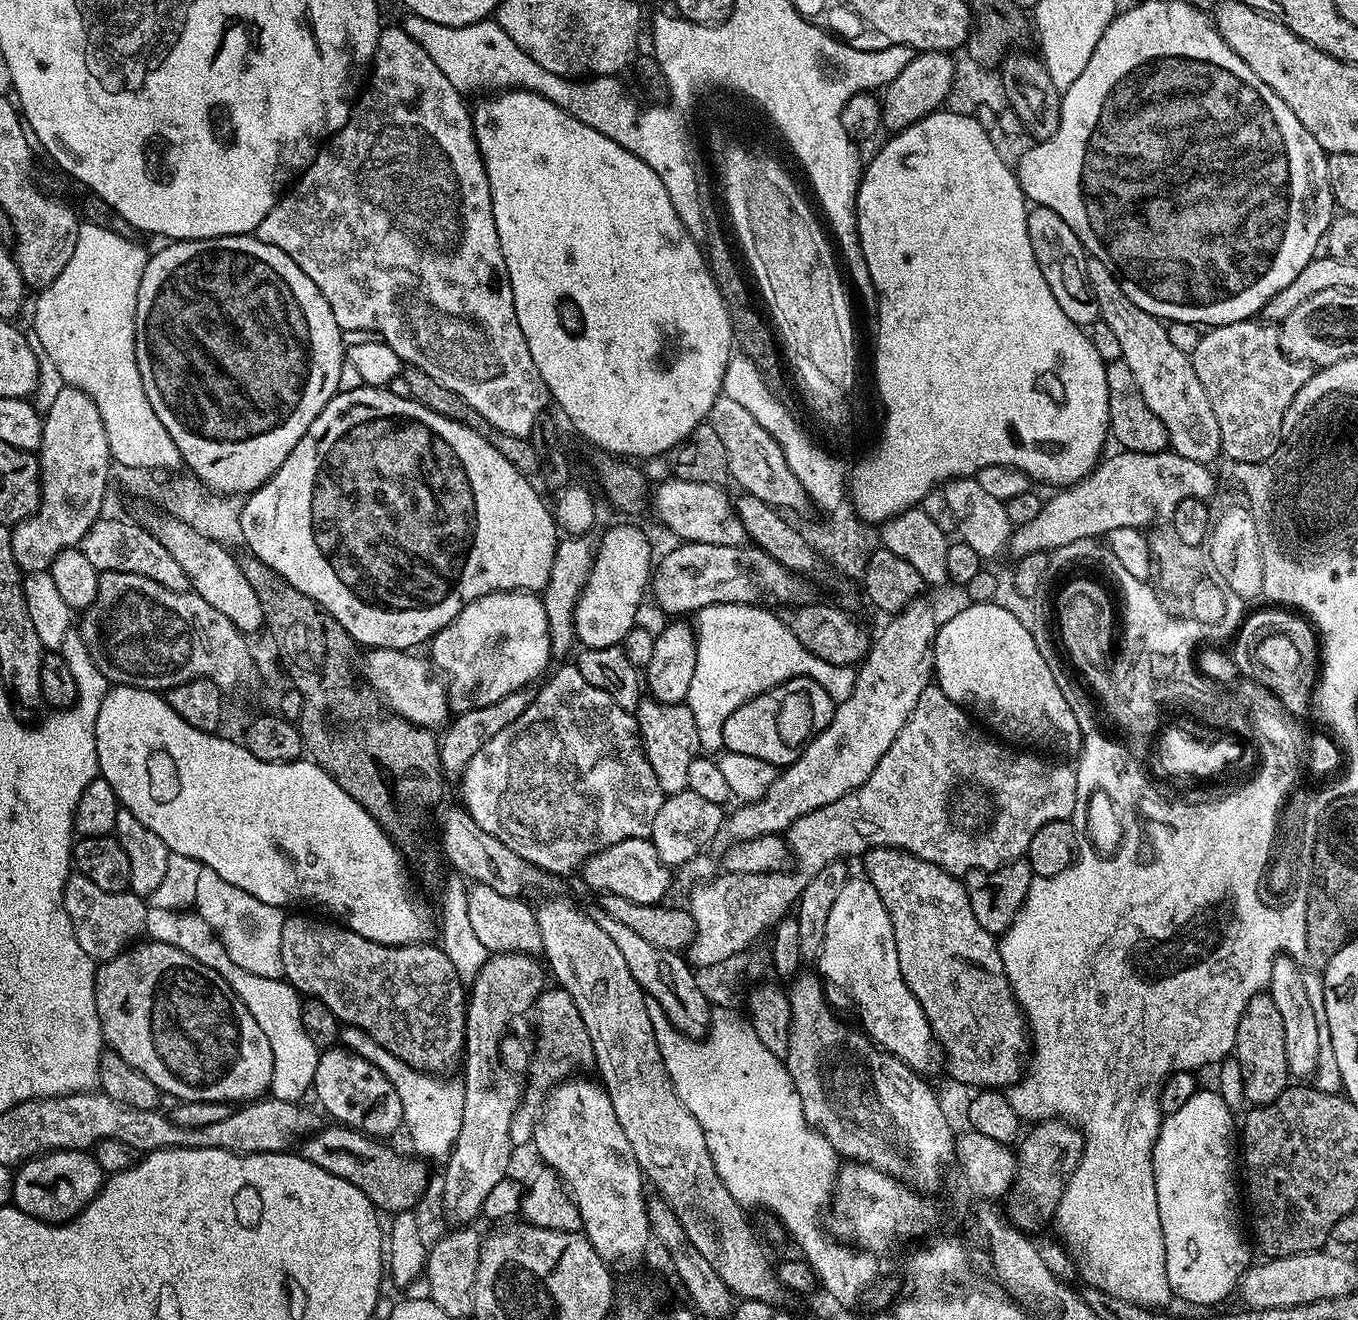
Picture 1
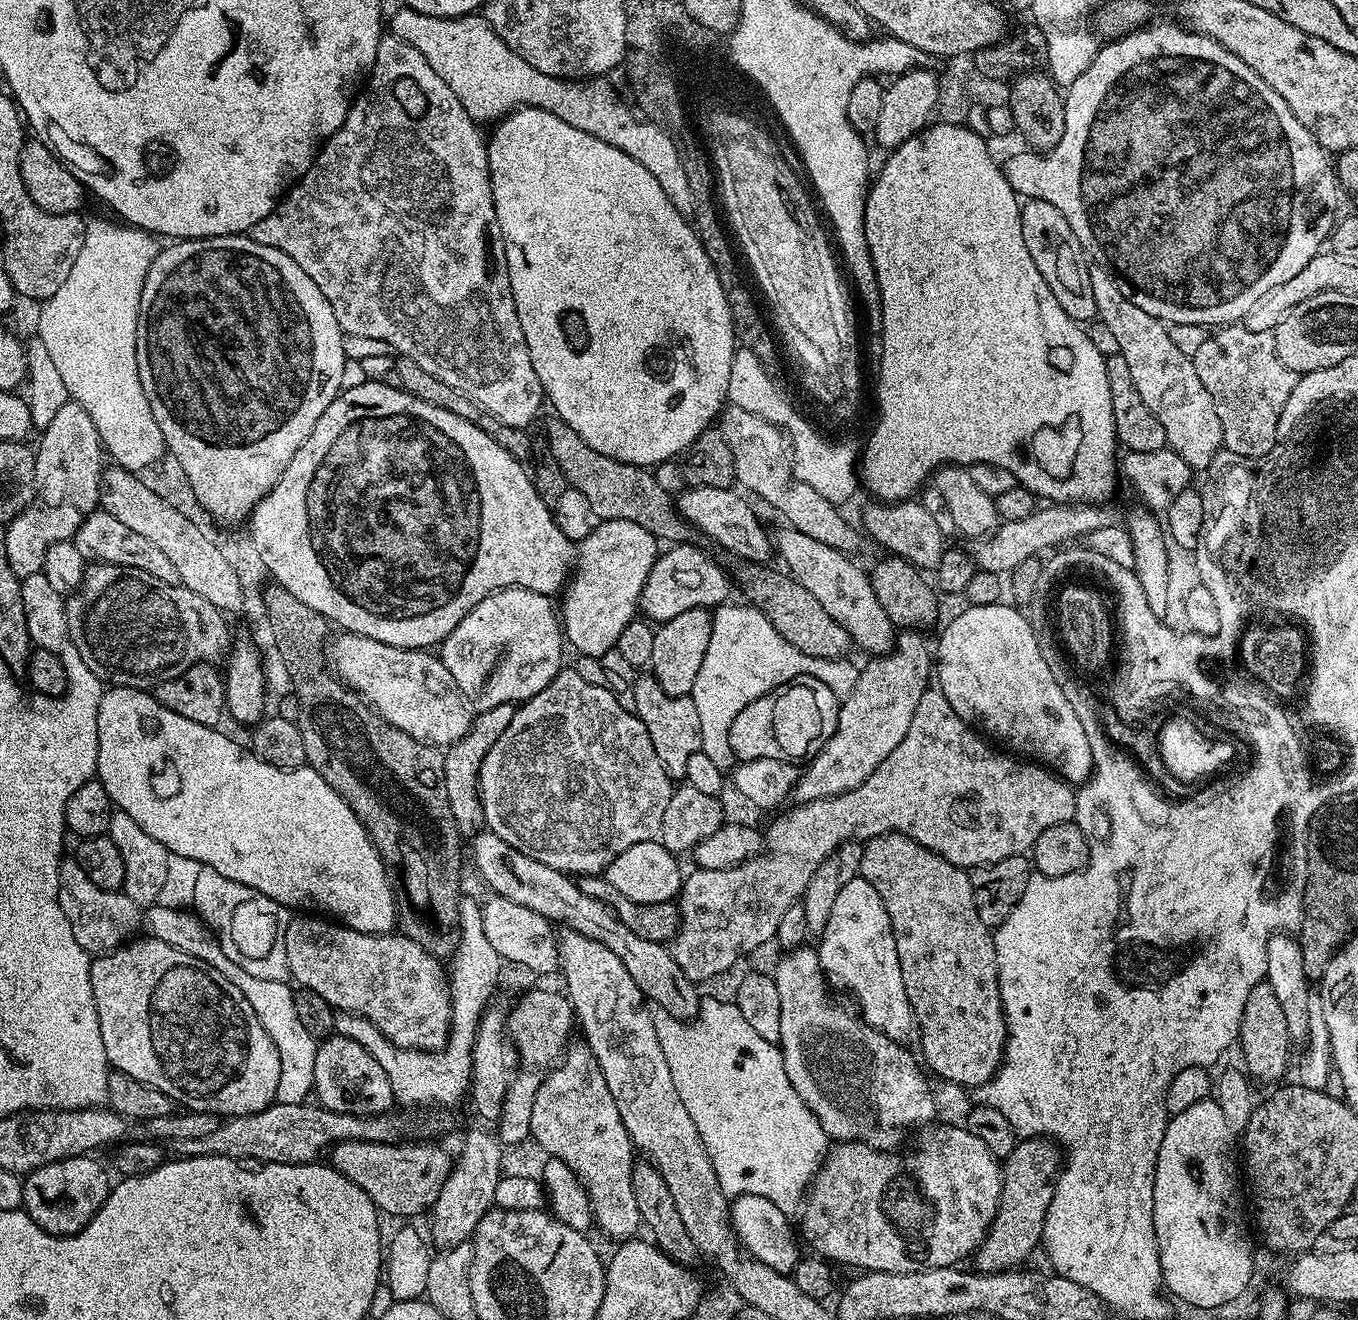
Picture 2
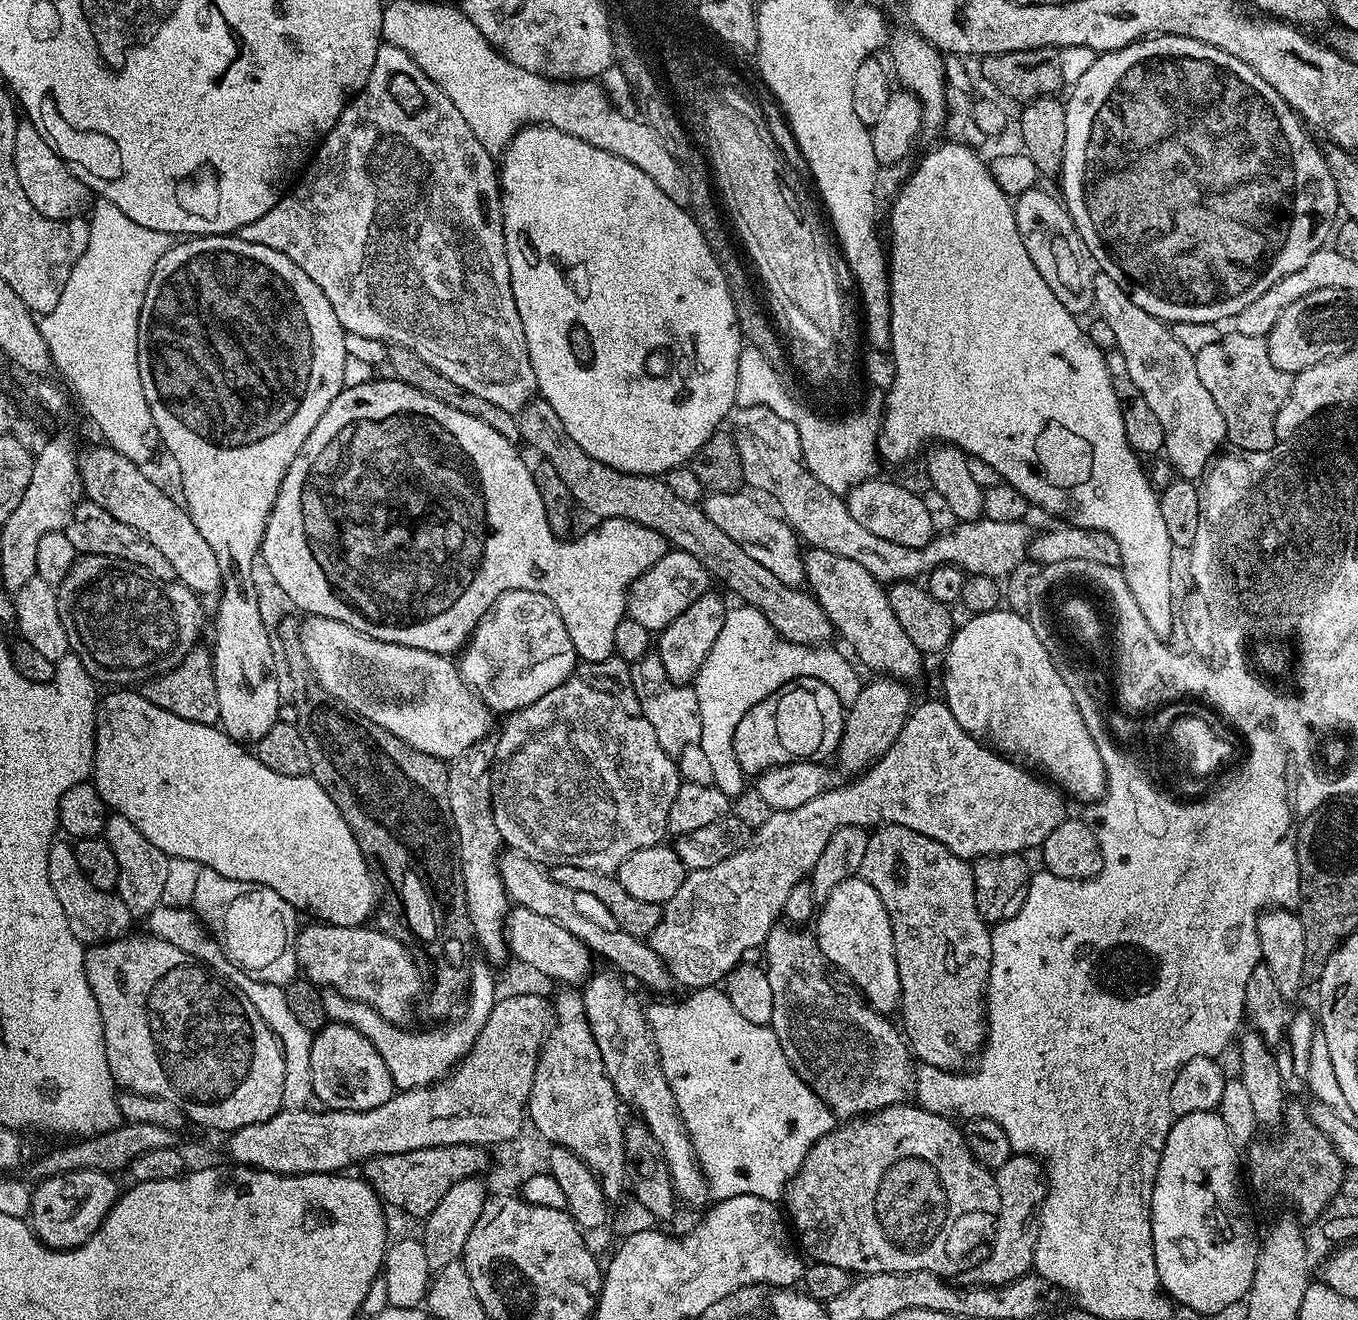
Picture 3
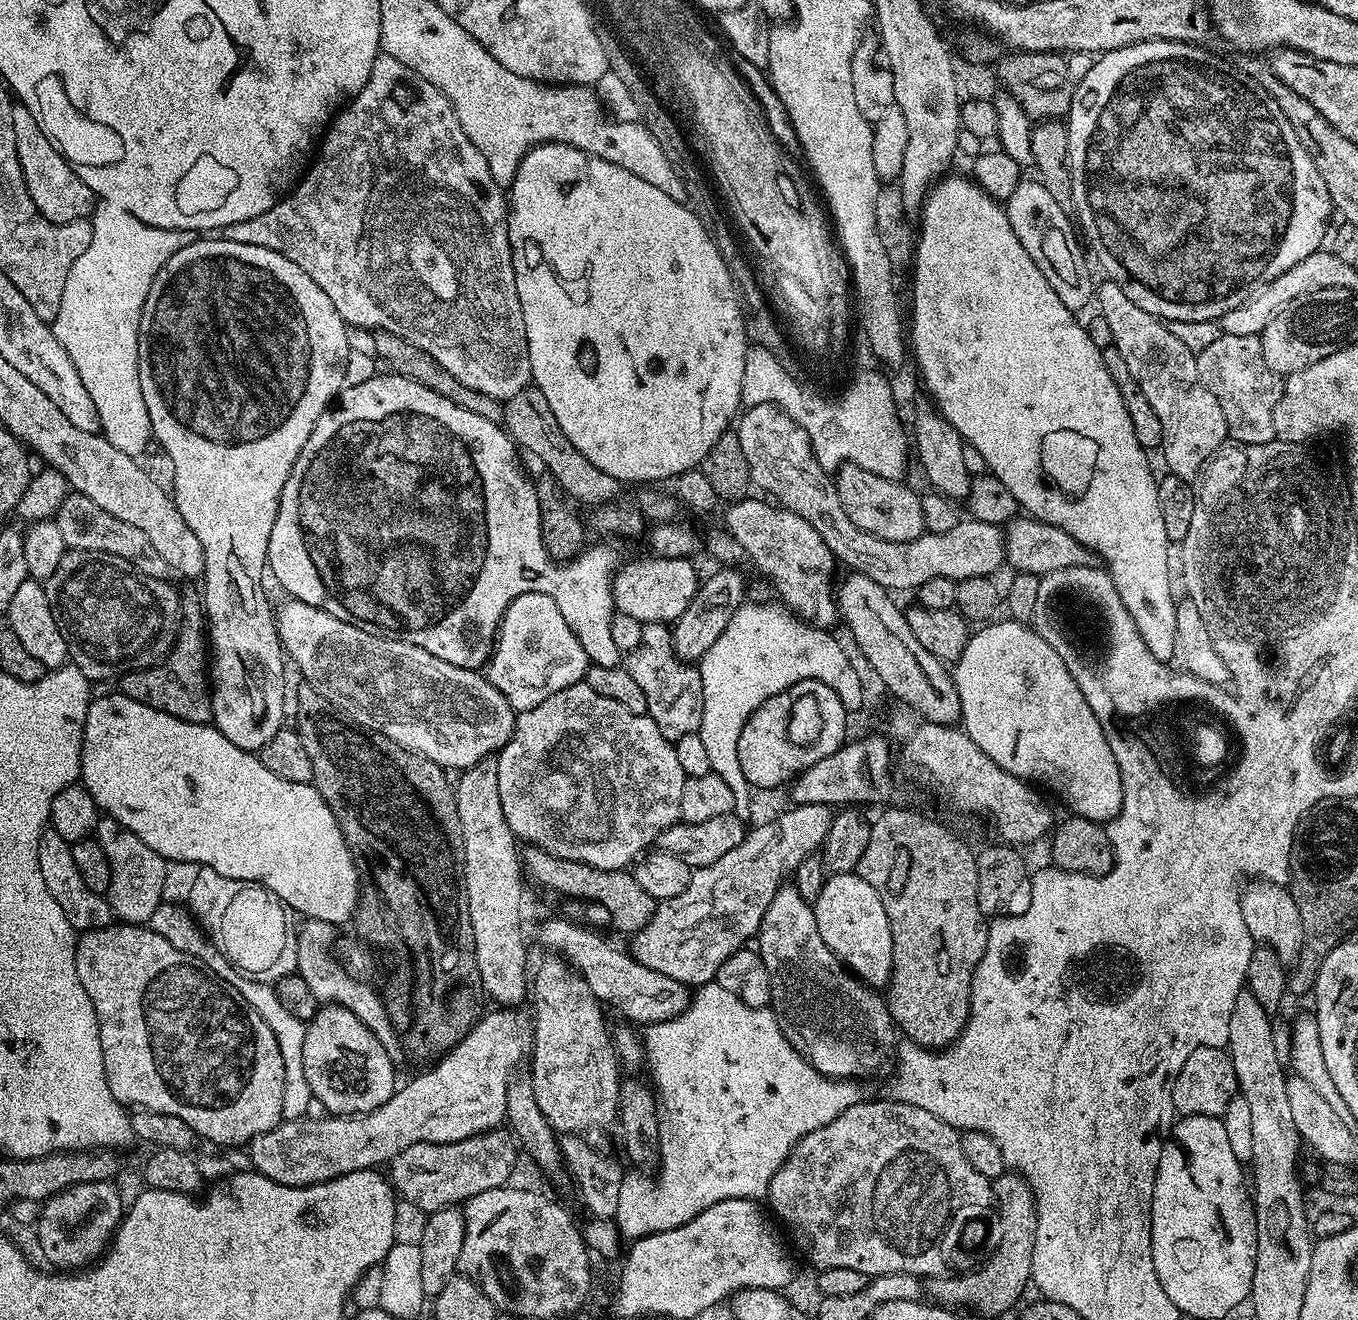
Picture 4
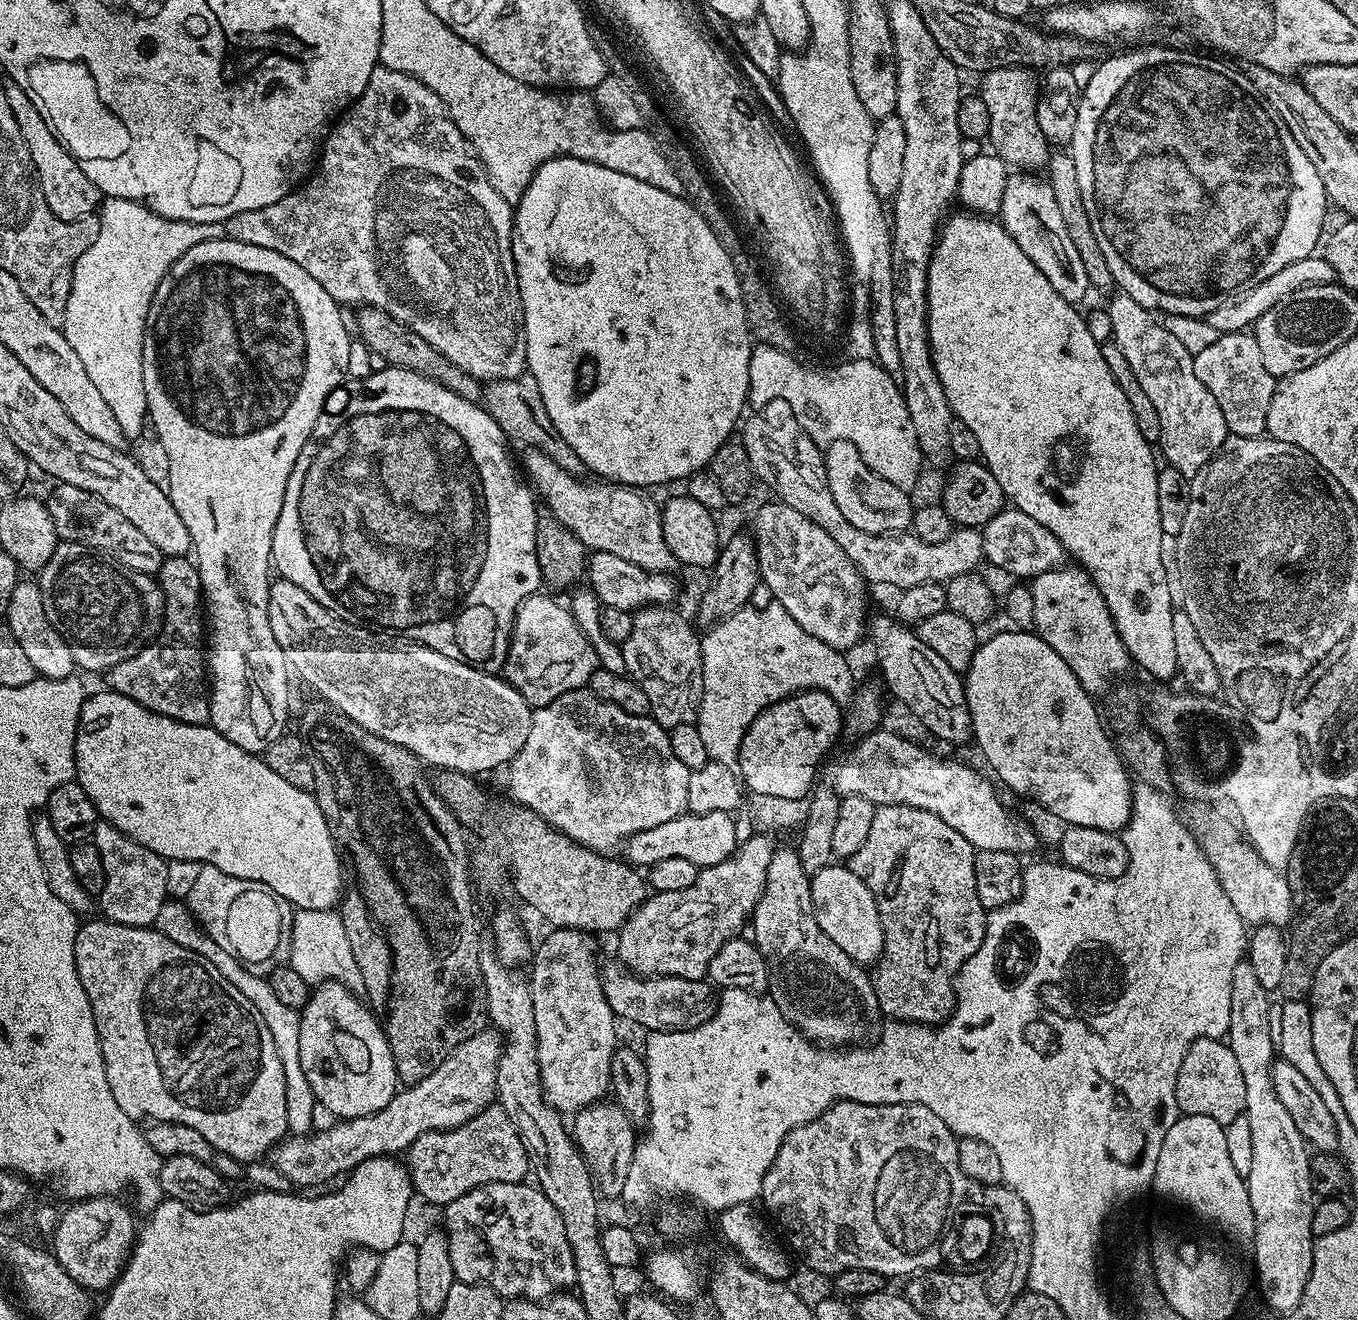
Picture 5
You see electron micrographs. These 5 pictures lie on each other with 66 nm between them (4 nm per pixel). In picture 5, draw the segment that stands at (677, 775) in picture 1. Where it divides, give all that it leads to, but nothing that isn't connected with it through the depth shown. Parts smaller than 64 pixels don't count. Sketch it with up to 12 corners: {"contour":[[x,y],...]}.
{"contour":[[672,606],[633,615],[624,670],[669,730],[704,701],[701,637]]}

